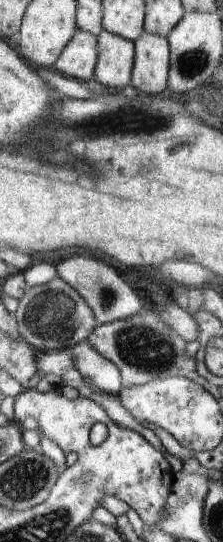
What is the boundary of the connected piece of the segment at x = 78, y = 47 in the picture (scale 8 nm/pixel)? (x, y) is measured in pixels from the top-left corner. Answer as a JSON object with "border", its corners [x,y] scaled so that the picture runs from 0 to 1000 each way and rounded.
{"border":[[[354,52],[247,127],[309,142],[417,153],[444,109],[444,68]]]}

